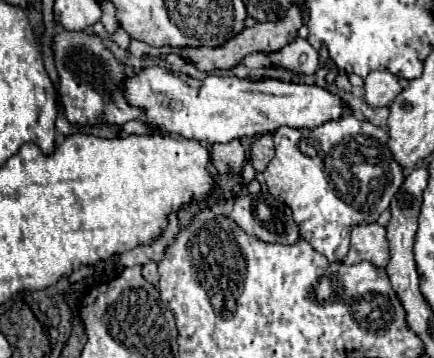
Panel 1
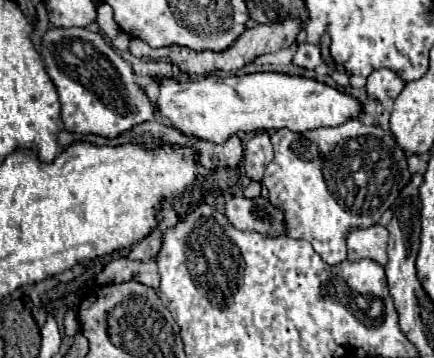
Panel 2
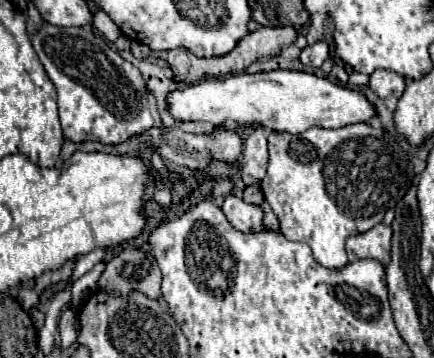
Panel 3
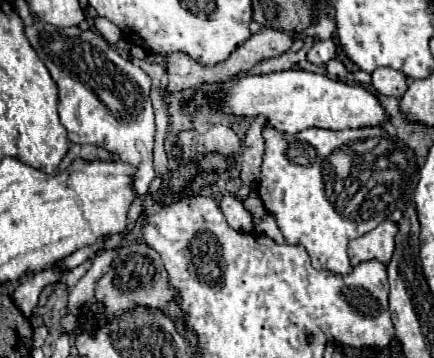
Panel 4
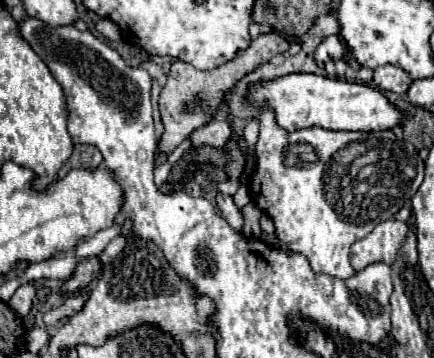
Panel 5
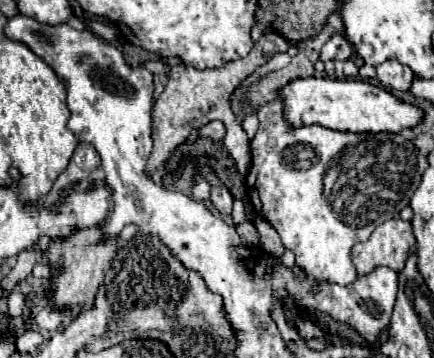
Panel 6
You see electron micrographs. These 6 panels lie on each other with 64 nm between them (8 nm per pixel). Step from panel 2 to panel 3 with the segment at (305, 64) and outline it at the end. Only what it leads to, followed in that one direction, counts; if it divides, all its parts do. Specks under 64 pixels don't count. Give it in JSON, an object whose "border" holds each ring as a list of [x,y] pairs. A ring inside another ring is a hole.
{"border":[[[316,42],[316,44],[312,44],[312,46],[306,46],[302,52],[300,52],[300,62],[302,64],[310,64],[310,66],[314,66],[314,68],[320,68],[322,66],[322,62],[326,60],[330,56],[330,48],[328,48],[328,44],[326,42]]]}

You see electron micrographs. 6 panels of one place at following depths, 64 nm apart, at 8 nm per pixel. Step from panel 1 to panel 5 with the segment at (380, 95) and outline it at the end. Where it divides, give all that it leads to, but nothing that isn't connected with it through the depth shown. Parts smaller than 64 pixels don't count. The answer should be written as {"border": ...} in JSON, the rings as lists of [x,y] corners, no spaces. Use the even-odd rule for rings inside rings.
{"border":[[[386,64],[374,70],[374,84],[382,92],[388,90],[388,92],[404,94],[410,88],[410,82],[412,82],[410,76],[402,68],[396,68],[392,64]]]}

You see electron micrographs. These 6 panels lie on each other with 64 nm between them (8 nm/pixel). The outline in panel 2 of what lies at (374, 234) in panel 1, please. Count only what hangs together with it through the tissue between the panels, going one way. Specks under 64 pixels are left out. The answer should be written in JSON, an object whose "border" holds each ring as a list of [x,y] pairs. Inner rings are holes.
{"border":[[[374,224],[370,228],[356,228],[348,236],[348,260],[356,262],[362,258],[370,258],[384,266],[388,262],[386,254],[388,244],[388,230],[380,224]]]}

